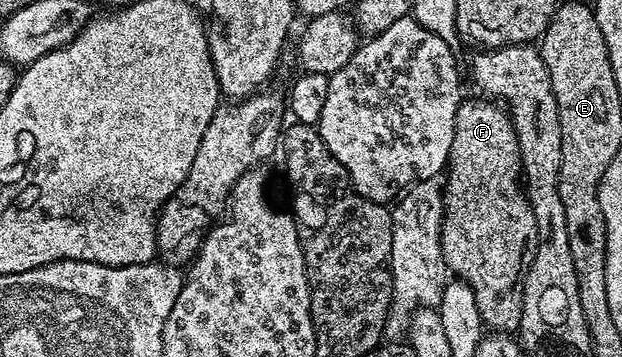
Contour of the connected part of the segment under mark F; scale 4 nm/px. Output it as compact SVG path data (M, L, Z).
M476 96L480 98L468 98L465 97L460 103L458 108L458 116L454 120L454 144L450 148L450 156L448 157L448 164L446 167L446 177L443 179L444 182L444 194L442 193L442 201L444 204L444 223L442 224L442 232L440 233L440 239L442 240L442 256L444 257L444 264L448 267L449 271L459 281L470 284L470 288L474 288L474 300L478 300L478 312L482 316L485 327L492 332L516 332L519 331L520 321L522 320L522 308L524 307L524 281L526 276L530 272L530 264L534 260L534 252L536 251L536 241L538 240L538 224L534 224L534 212L530 208L530 200L524 195L524 184L522 181L522 167L520 164L520 149L518 148L518 136L516 135L516 129L512 123L512 116L508 113L507 109L499 101L489 100L484 96Z

